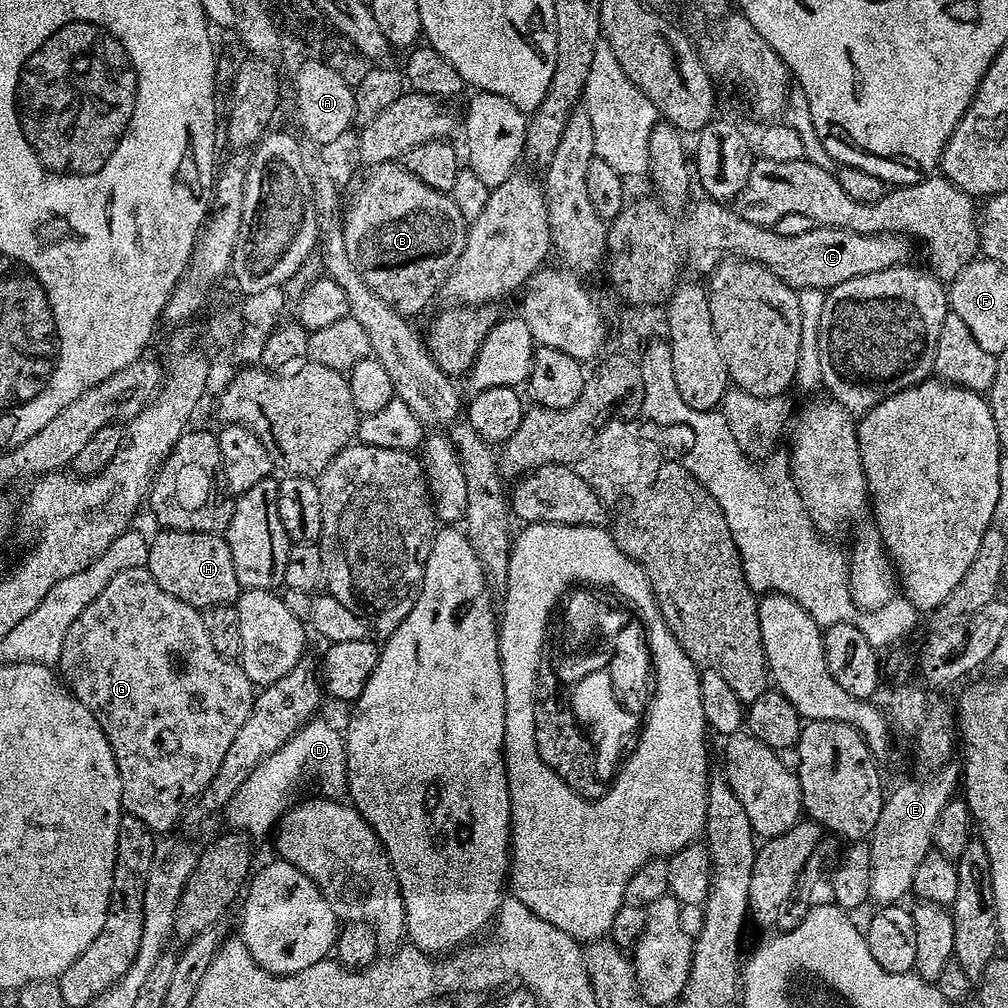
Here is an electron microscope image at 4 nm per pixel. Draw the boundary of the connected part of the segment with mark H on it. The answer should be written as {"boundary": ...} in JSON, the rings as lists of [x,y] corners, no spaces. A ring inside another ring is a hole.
{"boundary":[[[170,530],[170,538],[174,538],[174,542],[170,544],[174,544],[174,548],[178,546],[178,556],[170,556],[174,558],[174,562],[166,562],[166,564],[158,562],[158,566],[150,569],[163,588],[167,588],[169,592],[175,592],[181,598],[186,595],[188,588],[194,588],[194,598],[191,603],[201,610],[210,610],[210,602],[215,602],[216,605],[232,606],[239,601],[242,585],[234,580],[240,580],[240,575],[236,569],[232,547],[228,545],[223,535],[211,532]],[[200,600],[208,600],[208,602],[199,602]]]}

